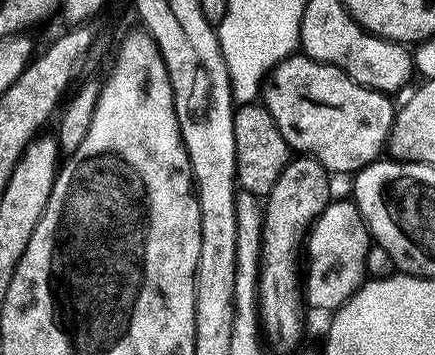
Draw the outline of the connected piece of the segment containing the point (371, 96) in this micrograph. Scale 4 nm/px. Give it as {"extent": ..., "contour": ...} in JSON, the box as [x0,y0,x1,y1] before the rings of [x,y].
{"extent":[261,55,397,175],"contour":[[[306,55],[286,57],[267,74],[261,86],[261,103],[269,115],[273,115],[288,146],[296,154],[315,157],[332,174],[354,175],[372,161],[380,160],[387,138],[391,136],[391,124],[395,122],[397,112],[396,106],[391,106],[391,101],[388,94],[367,89],[349,79],[349,75],[345,75],[336,65],[326,65]]]}

